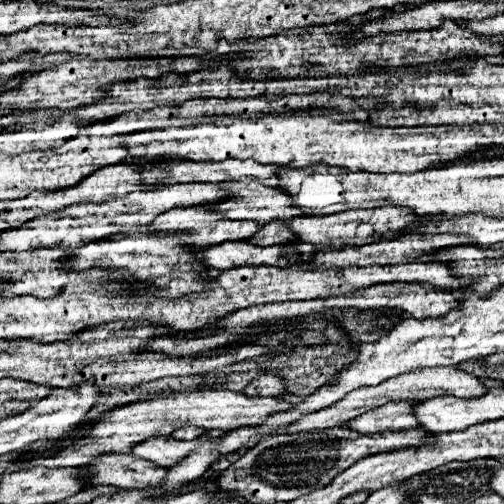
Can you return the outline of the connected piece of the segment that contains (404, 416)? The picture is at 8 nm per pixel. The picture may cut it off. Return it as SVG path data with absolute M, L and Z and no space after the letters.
M387 402L359 418L347 422L351 430L359 430L361 434L379 434L387 430L411 430L417 428L419 422L413 414L415 402Z

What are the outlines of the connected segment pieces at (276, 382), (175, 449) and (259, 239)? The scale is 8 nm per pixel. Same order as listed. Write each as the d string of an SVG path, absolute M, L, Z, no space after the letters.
M261 374L253 378L245 388L247 396L279 396L283 392L283 378L273 378L273 374Z
M171 436L167 438L147 438L139 444L135 444L131 448L131 454L135 458L143 458L149 460L157 466L171 466L175 462L179 462L181 458L185 458L189 452L193 452L199 446L199 440L191 440L191 442L179 442Z
M271 222L271 224L263 226L255 236L249 238L249 242L255 246L271 246L271 244L279 244L283 240L293 240L293 232L289 232L289 228L281 226L279 222Z

